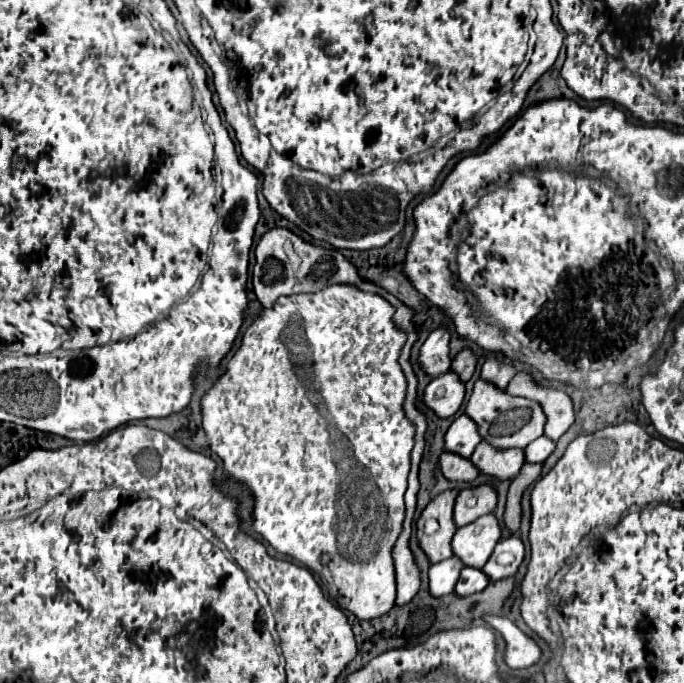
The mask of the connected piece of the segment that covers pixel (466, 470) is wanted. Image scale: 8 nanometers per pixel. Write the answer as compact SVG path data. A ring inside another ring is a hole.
M452 452L442 454L440 470L448 480L454 480L454 482L472 482L478 476L478 468L470 464L470 458L454 456Z

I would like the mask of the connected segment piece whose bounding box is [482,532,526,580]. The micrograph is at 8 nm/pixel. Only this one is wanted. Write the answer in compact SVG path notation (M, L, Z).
M516 532L514 536L502 540L490 560L486 562L486 566L482 568L490 580L502 580L502 578L510 578L518 572L522 560L524 560L524 554L526 554L526 548L524 548L524 542L520 540L520 534Z

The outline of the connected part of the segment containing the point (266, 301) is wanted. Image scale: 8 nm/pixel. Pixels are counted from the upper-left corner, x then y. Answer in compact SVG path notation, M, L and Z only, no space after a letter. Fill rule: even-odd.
M272 228L266 234L262 234L256 246L256 266L252 270L252 284L260 304L270 308L282 294L314 292L314 264L318 258L318 250L320 246L306 242L288 228ZM292 250L298 256L298 260L294 260Z

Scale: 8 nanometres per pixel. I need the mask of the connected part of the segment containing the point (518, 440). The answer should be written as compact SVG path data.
M478 380L474 384L474 392L468 400L466 414L480 426L482 440L490 442L492 446L504 448L526 448L532 440L542 436L542 428L546 426L546 414L542 412L540 404L526 400L524 396L510 396L502 388L494 388L488 380Z

